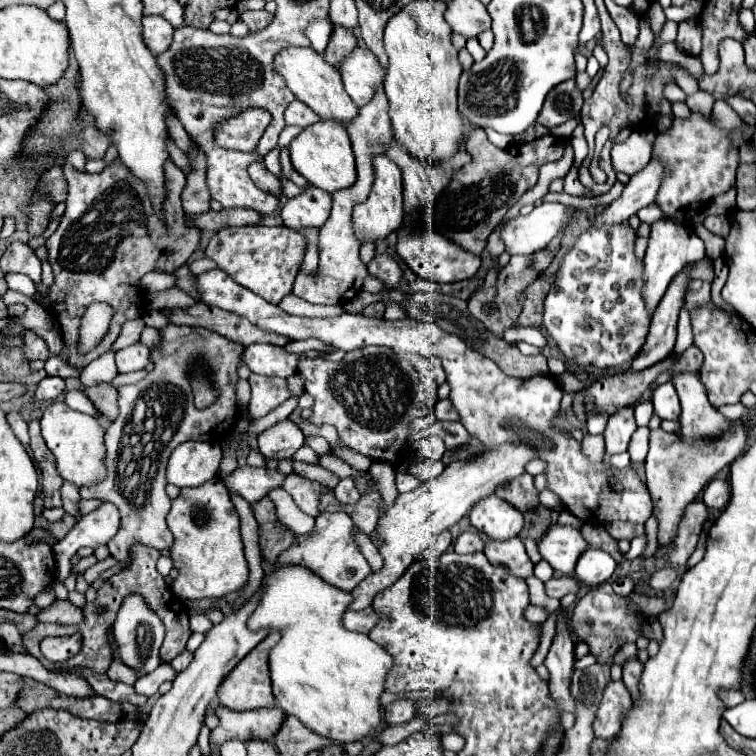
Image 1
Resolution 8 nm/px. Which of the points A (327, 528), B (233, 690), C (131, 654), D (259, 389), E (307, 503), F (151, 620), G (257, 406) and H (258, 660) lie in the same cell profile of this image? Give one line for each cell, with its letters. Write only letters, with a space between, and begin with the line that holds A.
A
B H
C F
D G
E

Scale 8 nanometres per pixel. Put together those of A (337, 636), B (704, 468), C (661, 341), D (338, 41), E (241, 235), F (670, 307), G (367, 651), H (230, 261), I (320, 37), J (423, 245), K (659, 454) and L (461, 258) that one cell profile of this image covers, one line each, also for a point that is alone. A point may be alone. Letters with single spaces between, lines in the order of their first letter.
A G
B K
C F
D
E H
I
J L

